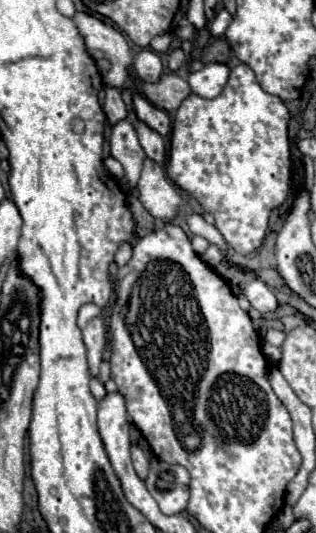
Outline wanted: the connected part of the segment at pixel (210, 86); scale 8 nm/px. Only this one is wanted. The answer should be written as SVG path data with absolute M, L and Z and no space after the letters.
M208 63L200 71L190 71L188 73L188 83L192 87L192 93L214 99L222 93L226 81L230 77L230 67L224 63Z

